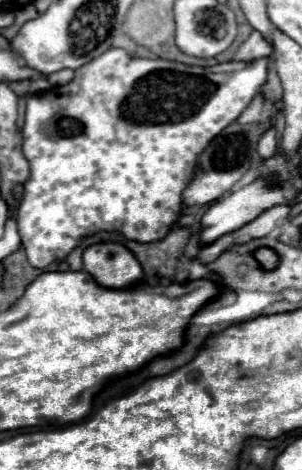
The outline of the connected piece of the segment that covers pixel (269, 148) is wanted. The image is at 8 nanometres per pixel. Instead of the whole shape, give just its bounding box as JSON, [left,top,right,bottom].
[259,123,277,159]

